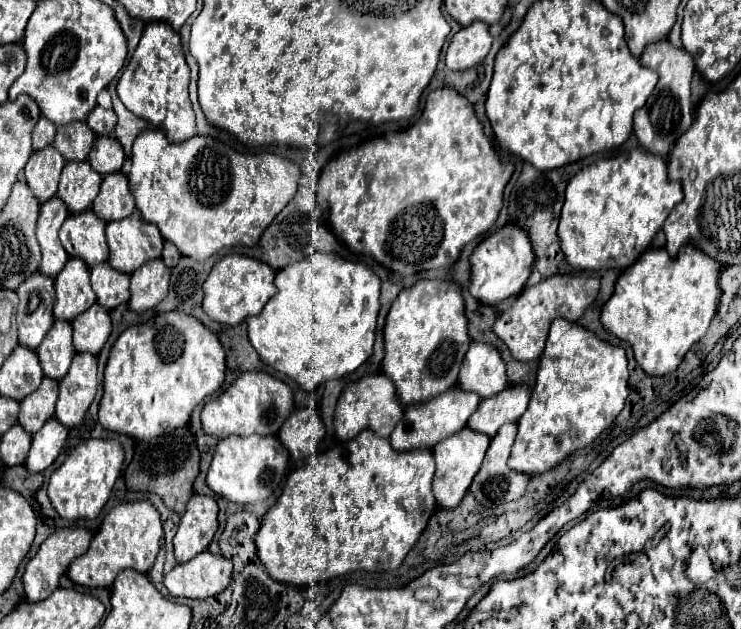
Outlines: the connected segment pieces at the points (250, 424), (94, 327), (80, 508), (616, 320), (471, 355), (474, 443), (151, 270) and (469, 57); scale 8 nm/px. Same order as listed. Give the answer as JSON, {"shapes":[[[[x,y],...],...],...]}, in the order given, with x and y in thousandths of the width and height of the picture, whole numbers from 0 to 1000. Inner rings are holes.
{"shapes":[[[[331,590],[309,618],[304,618],[298,628],[277,641],[271,653],[271,672],[277,688],[290,692],[296,698],[306,692],[336,695],[341,688],[374,692],[379,672],[390,663],[393,647],[395,647],[395,625],[382,606],[355,590]]],[[[128,482],[117,494],[112,494],[104,507],[99,507],[99,548],[107,561],[131,564],[150,529],[147,494]]],[[[120,698],[101,711],[66,762],[66,793],[85,825],[128,825],[144,800],[166,742],[166,711],[158,698]]],[[[922,390],[914,409],[903,409],[897,396],[873,396],[870,402],[862,405],[862,412],[854,421],[849,421],[835,437],[825,475],[814,485],[811,517],[854,552],[857,571],[873,596],[881,599],[900,596],[914,587],[924,561],[954,529],[954,520],[962,501],[968,498],[973,472],[970,434],[973,434],[973,418],[957,412],[957,405],[951,405],[938,390]]],[[[636,542],[619,590],[619,615],[649,631],[663,631],[679,622],[684,615],[684,596],[676,561],[660,545]]],[[[628,679],[617,692],[609,692],[584,711],[584,723],[590,733],[584,784],[587,784],[592,806],[609,809],[625,793],[625,787],[630,784],[630,777],[633,777],[633,771],[636,771],[636,765],[638,765],[638,758],[641,758],[641,752],[644,752],[644,746],[655,727],[660,701],[663,701],[660,692],[644,688],[644,685],[636,685],[633,679]]],[[[206,412],[177,434],[177,475],[174,491],[193,498],[223,475],[228,459],[231,428],[220,412]]],[[[641,33],[630,43],[622,43],[603,78],[601,97],[609,113],[628,113],[638,103],[646,103],[663,78],[660,40]]]]}

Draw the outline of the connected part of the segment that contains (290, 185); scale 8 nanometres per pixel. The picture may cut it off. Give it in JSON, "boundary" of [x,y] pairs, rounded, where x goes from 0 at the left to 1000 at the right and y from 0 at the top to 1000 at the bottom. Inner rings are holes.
{"boundary":[[[215,205],[190,208],[179,227],[177,256],[179,266],[174,275],[174,294],[179,297],[182,323],[193,348],[212,358],[220,380],[231,383],[244,405],[260,409],[266,415],[282,412],[298,393],[344,390],[358,361],[398,310],[406,278],[398,259],[374,243],[325,246],[304,227],[277,215],[260,215],[247,227],[231,227]]]}

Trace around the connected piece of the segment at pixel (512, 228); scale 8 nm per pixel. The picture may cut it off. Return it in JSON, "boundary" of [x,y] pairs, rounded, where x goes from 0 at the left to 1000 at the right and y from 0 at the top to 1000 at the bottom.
{"boundary":[[[682,358],[671,370],[652,380],[636,405],[636,456],[633,466],[655,485],[671,485],[673,479],[698,469],[717,437],[722,402],[714,374],[698,358]]]}

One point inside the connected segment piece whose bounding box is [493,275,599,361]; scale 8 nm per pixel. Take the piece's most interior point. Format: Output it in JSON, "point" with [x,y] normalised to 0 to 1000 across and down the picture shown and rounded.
{"point":[706,521]}

